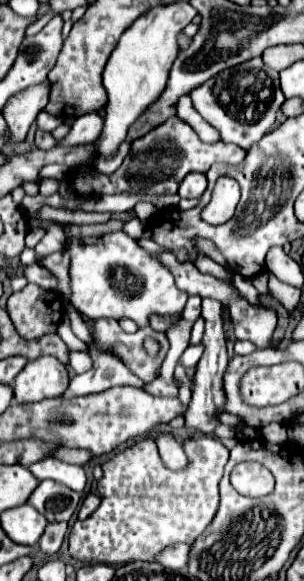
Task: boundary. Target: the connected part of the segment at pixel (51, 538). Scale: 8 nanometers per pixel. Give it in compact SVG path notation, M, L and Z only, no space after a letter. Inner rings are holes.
M48 523L44 535L42 535L40 541L38 541L40 551L44 551L46 555L54 555L54 553L60 549L62 541L64 541L66 529L68 529L66 523Z

